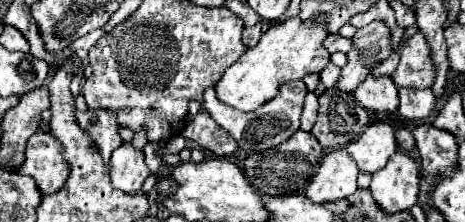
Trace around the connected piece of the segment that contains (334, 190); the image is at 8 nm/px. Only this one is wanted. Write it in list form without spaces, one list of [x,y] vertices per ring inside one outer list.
[[[334,149],[322,159],[318,173],[306,189],[306,197],[318,205],[346,199],[358,189],[356,177],[356,163],[348,157],[348,153],[344,153],[344,149]]]

